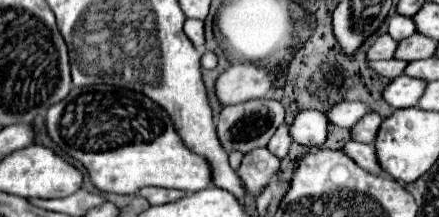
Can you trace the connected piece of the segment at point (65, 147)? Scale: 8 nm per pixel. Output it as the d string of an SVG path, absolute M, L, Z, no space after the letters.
M88 85L74 87L66 99L56 103L46 113L46 133L48 137L72 159L80 161L88 171L88 177L96 189L102 193L120 193L130 195L138 193L138 189L156 185L168 189L182 189L186 193L200 191L210 187L210 165L200 155L188 151L188 147L178 137L170 117L162 111L154 101L146 95L140 95L130 89L112 87L112 85Z

